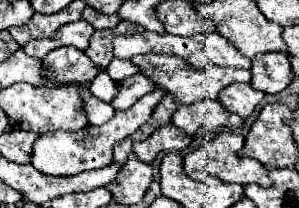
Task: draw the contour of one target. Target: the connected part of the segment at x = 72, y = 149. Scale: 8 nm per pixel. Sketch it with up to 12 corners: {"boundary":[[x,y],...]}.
{"boundary":[[159,85],[105,125],[53,131],[31,165],[55,177],[113,163],[113,147],[151,117]]}

